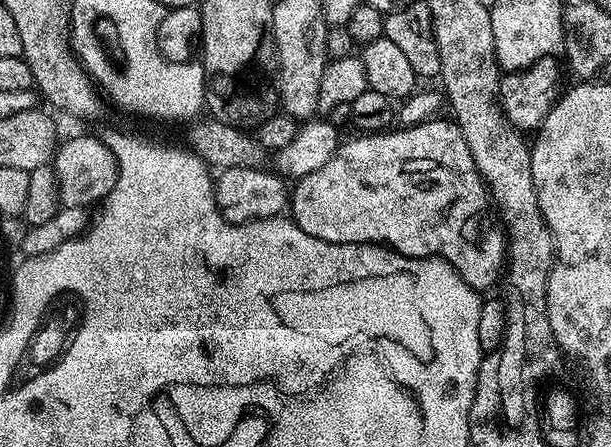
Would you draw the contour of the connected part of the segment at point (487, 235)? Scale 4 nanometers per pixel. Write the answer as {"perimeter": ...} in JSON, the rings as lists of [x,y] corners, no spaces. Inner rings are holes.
{"perimeter":[[[451,119],[439,120],[401,127],[397,133],[384,131],[344,140],[325,167],[317,167],[317,171],[294,182],[289,193],[289,213],[295,225],[305,235],[313,235],[331,245],[382,243],[402,257],[442,257],[476,291],[489,288],[498,277],[500,280],[509,244],[493,208],[489,186],[473,163],[469,143],[465,143],[459,126]]]}

